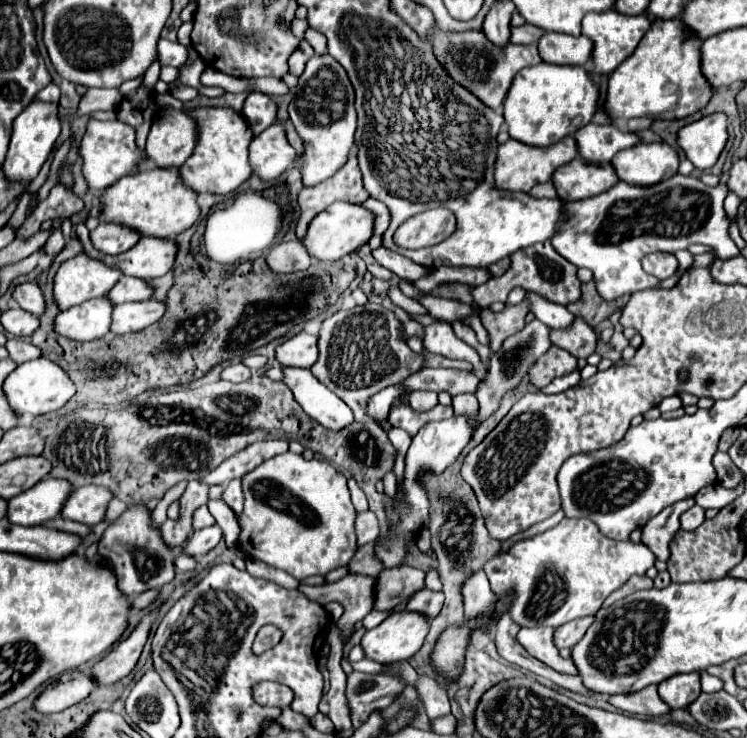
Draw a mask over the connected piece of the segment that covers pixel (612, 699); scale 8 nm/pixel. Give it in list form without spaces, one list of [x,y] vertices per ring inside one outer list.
[[[645,687],[643,691],[635,691],[631,695],[609,695],[607,701],[613,707],[631,715],[655,717],[655,715],[665,715],[667,711],[671,711],[671,707],[663,703],[661,697],[657,695],[657,687]]]

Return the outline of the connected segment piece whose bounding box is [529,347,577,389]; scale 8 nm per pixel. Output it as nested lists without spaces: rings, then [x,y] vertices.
[[[551,347],[533,367],[531,367],[531,383],[537,389],[543,389],[545,385],[549,385],[555,377],[561,377],[569,371],[573,371],[577,367],[577,361],[571,353],[563,351],[561,347]]]

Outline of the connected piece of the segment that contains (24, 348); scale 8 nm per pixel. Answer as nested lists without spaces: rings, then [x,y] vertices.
[[[11,339],[5,343],[7,351],[9,351],[9,359],[15,361],[17,365],[25,363],[25,361],[31,361],[35,357],[39,357],[39,349],[33,347],[31,343],[25,343],[25,341],[19,341],[19,339]]]

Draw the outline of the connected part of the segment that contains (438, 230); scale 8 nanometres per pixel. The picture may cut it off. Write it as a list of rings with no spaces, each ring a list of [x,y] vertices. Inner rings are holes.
[[[439,206],[407,219],[407,223],[395,231],[393,239],[399,247],[419,249],[441,243],[451,231],[455,231],[455,215]]]

